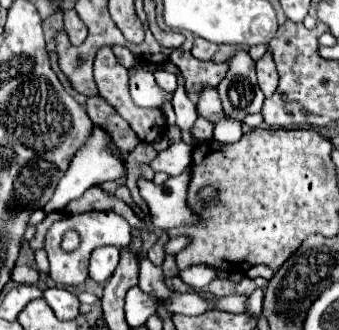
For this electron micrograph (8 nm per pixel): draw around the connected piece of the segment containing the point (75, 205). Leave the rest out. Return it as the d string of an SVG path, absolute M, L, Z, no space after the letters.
M89 188L81 198L73 200L65 208L67 214L81 214L81 212L87 212L87 210L115 210L117 214L121 214L129 222L132 228L148 231L144 219L139 218L125 202L117 200L115 196L105 194L101 188Z

